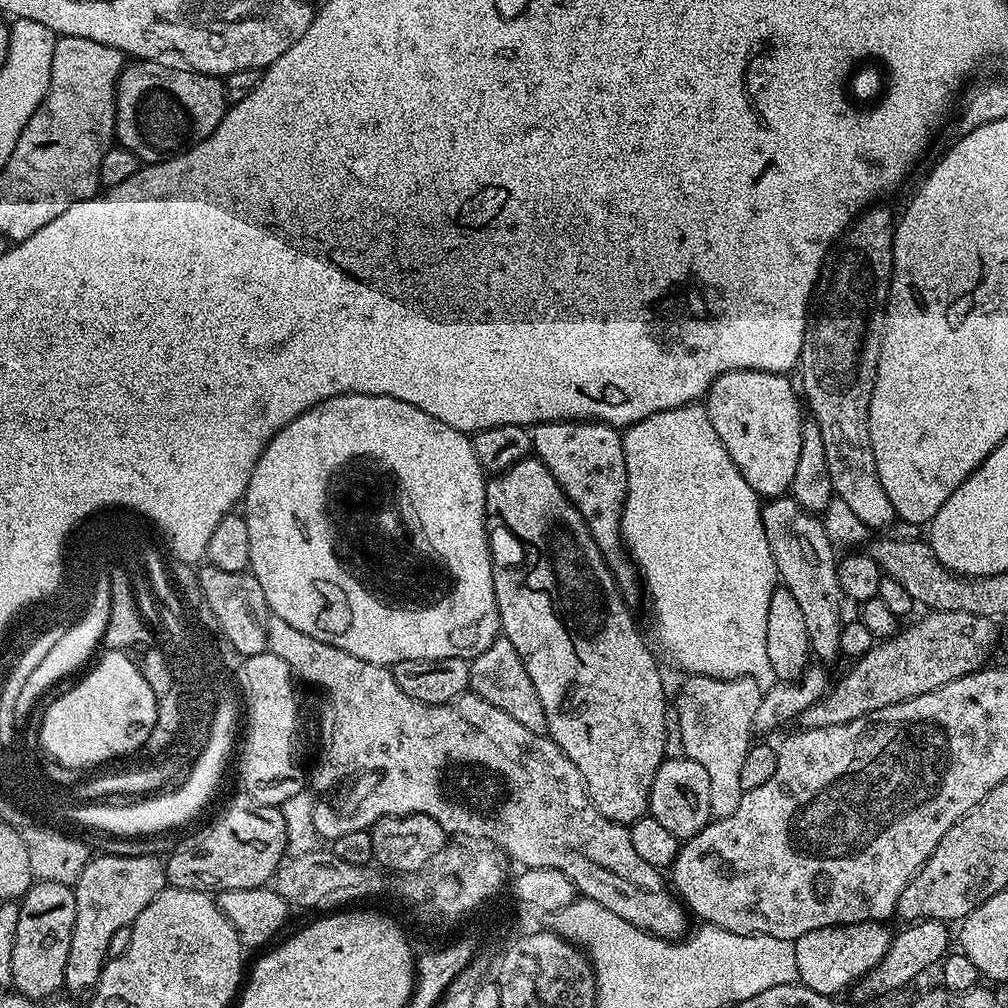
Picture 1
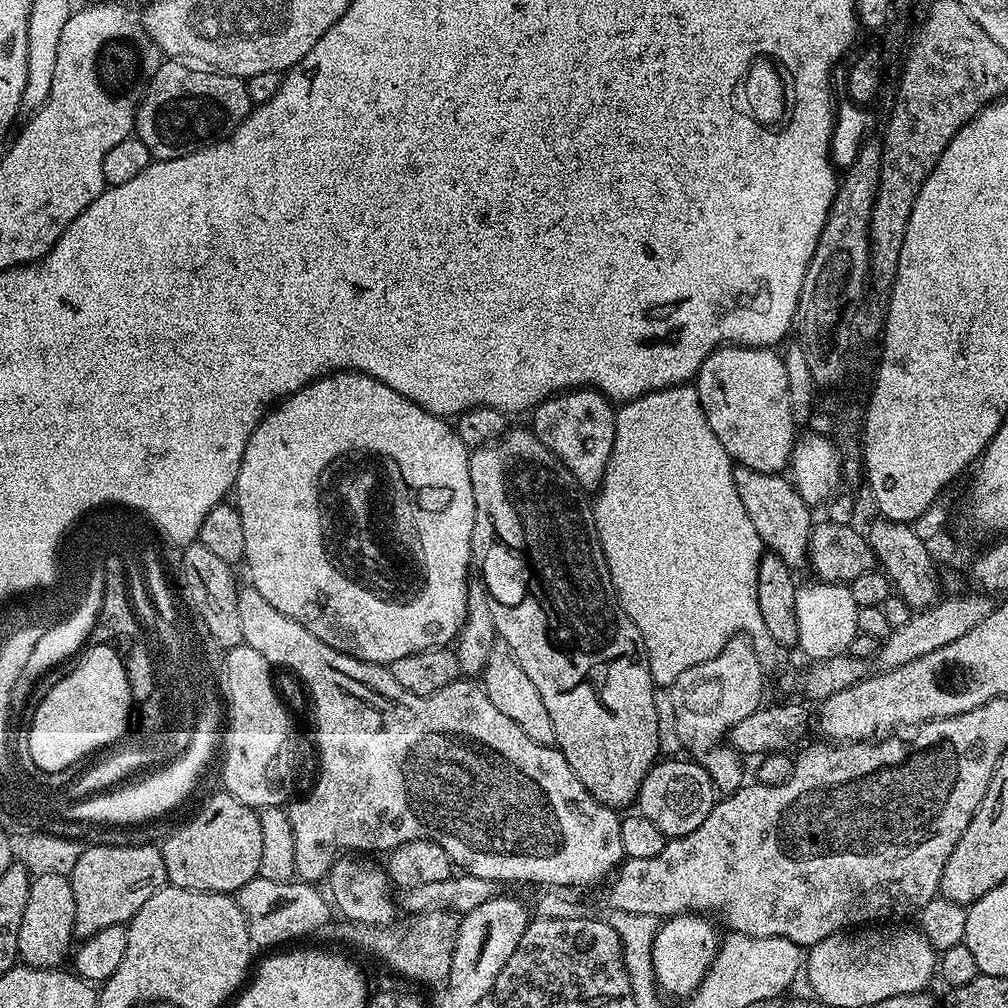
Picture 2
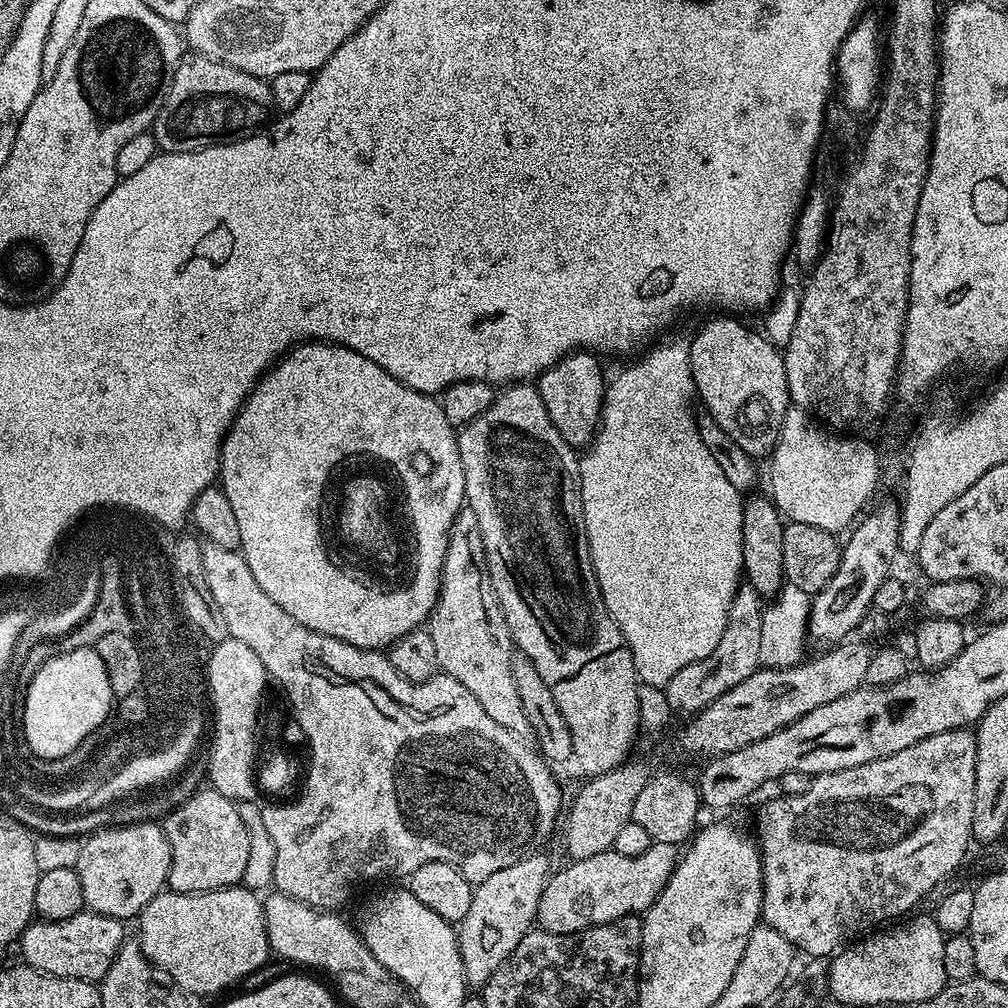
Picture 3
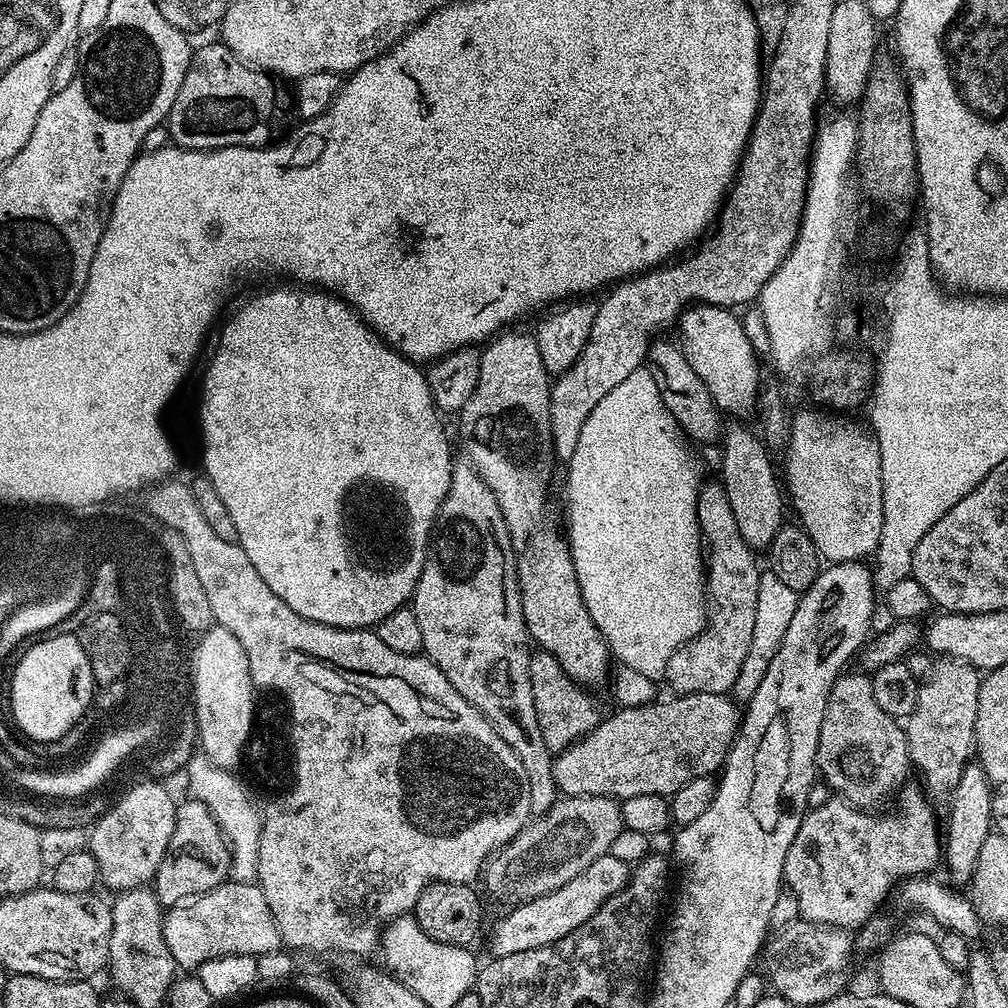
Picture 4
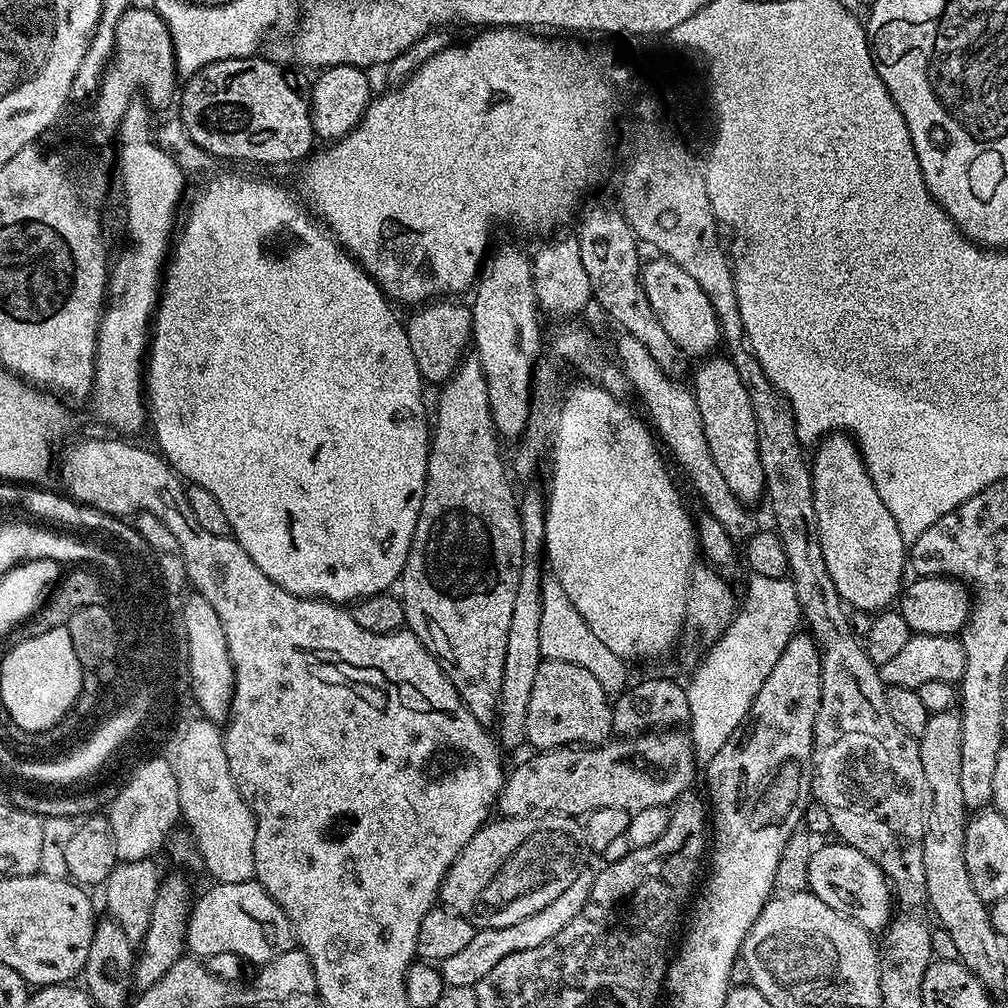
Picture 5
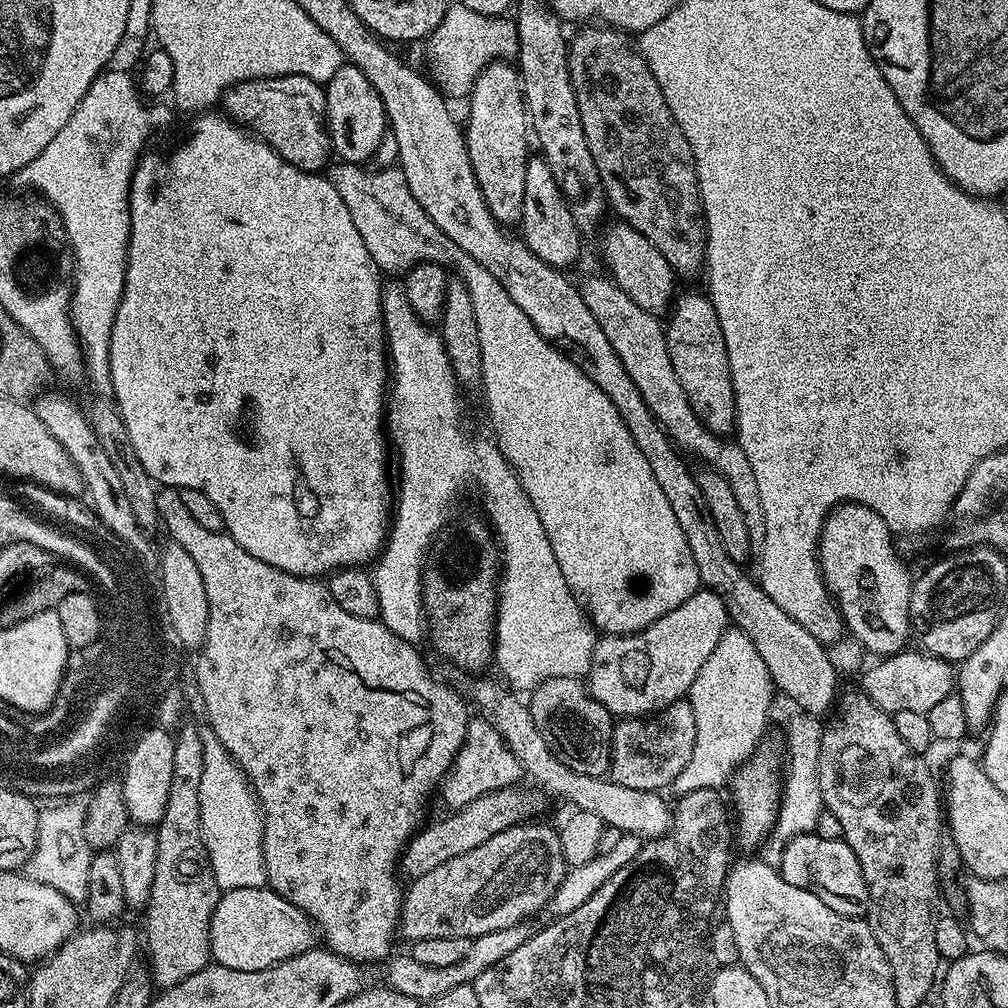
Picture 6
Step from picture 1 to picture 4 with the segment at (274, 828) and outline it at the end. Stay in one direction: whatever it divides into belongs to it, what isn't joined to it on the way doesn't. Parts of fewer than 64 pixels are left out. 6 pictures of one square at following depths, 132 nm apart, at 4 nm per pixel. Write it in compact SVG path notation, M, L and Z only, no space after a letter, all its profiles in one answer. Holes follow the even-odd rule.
M191 798L185 801L185 804L181 803L176 809L174 834L170 834L166 854L156 871L154 891L164 906L175 906L214 890L230 876L230 856L215 818L205 804L199 804Z

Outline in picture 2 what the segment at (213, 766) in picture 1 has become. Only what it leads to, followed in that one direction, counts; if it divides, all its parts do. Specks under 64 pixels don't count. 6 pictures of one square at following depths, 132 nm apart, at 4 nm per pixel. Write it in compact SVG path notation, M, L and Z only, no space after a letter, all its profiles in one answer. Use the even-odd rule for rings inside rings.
M208 696L208 704L204 704L204 720L199 723L200 733L198 739L192 741L192 748L188 754L180 760L178 764L172 765L168 771L161 772L160 775L149 777L141 775L137 784L124 782L111 790L100 793L100 800L92 800L90 804L82 804L80 807L70 812L69 818L88 817L102 819L105 824L141 824L147 820L158 820L172 814L172 811L187 798L192 792L192 787L200 780L200 775L204 772L204 767L208 764L208 759L212 756L212 751L217 751L214 744L214 728L222 720L222 700L221 697Z

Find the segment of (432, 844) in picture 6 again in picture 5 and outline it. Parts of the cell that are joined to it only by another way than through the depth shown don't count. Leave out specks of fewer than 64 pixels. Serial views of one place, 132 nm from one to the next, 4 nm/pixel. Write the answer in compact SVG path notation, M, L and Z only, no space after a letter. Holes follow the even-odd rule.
M648 730L643 734L629 735L627 738L612 738L603 744L595 746L569 746L566 748L549 748L537 751L536 756L529 758L525 764L520 764L516 769L507 773L504 785L500 791L498 801L498 812L501 817L527 816L529 814L543 814L546 812L559 812L561 816L574 816L577 818L587 817L588 813L611 806L618 810L626 810L629 814L638 810L646 810L649 806L668 806L679 800L683 792L689 791L693 787L692 779L696 776L696 764L698 757L695 748L692 746L692 737L684 730Z

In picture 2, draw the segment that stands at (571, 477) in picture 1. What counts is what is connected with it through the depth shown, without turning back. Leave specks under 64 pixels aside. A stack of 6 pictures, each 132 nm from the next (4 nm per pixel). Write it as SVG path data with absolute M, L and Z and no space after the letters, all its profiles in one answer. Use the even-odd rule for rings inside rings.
M573 388L567 392L549 396L542 403L531 409L532 424L530 430L549 448L574 474L581 489L599 489L604 480L604 471L614 446L614 426L616 408L613 401L597 392L595 388Z

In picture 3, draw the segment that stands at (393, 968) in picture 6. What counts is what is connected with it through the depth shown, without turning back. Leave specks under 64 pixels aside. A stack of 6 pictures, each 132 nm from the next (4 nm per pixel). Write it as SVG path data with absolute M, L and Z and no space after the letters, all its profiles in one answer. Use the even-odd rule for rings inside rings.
M653 842L646 854L634 858L609 850L568 862L565 868L557 872L555 869L545 879L536 911L539 927L554 934L574 934L596 924L609 924L623 916L643 914L656 901L658 894L662 894L670 874L676 869L677 859L677 845Z

